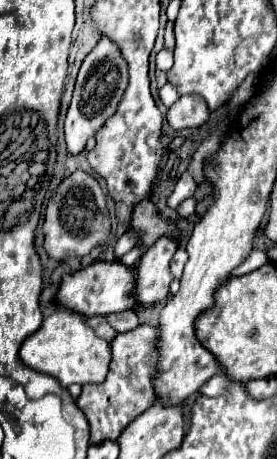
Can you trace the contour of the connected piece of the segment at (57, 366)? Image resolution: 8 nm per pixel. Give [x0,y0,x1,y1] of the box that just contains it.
[20,307,110,387]

